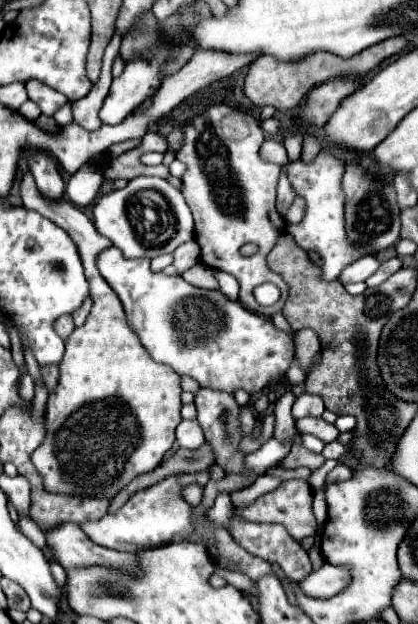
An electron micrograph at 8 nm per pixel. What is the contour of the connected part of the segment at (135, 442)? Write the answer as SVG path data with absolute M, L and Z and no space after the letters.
M31 171L23 175L19 189L23 207L35 209L69 233L85 265L93 299L85 325L77 327L65 343L65 357L59 365L61 377L45 409L45 439L31 461L51 493L113 499L131 479L153 471L173 447L175 427L181 423L179 375L151 359L127 325L117 293L99 275L95 259L111 241L99 235L91 219L73 203L65 199L45 203Z

